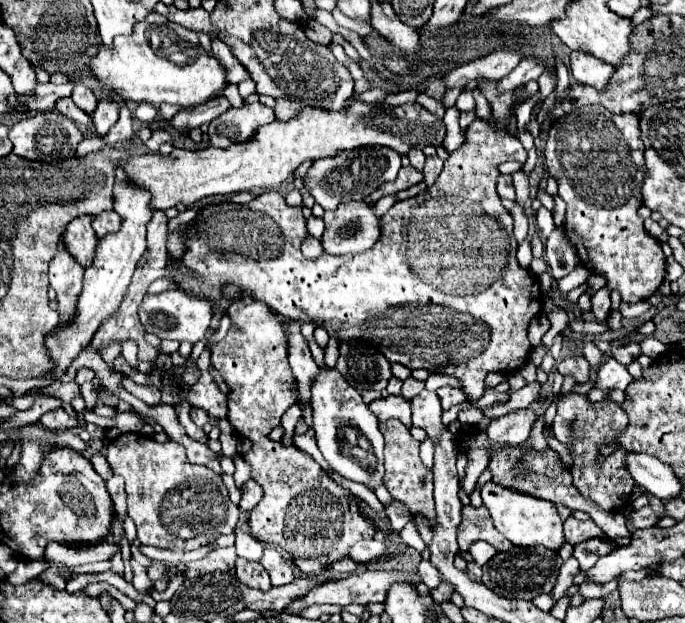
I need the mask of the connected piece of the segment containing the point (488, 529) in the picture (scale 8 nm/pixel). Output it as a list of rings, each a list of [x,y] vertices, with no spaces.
[[[464,506],[462,508],[462,524],[458,530],[460,552],[468,552],[468,548],[478,540],[492,544],[500,552],[508,552],[512,548],[512,544],[492,526],[492,518],[488,518],[488,512],[484,508],[476,510],[472,506]]]

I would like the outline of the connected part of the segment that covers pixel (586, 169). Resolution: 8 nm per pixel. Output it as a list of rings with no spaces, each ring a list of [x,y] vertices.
[[[572,110],[564,116],[560,116],[558,120],[554,120],[550,132],[548,132],[548,140],[546,140],[546,148],[544,148],[544,160],[546,160],[546,170],[552,178],[556,178],[558,182],[558,196],[566,202],[566,224],[564,224],[564,230],[566,230],[566,236],[568,240],[576,246],[578,250],[578,256],[582,260],[582,264],[592,270],[592,272],[598,272],[598,274],[604,274],[608,278],[608,290],[618,290],[622,294],[622,302],[640,302],[644,298],[648,298],[650,294],[654,294],[660,284],[664,282],[664,276],[666,276],[666,258],[662,254],[662,246],[656,238],[652,238],[646,230],[644,230],[644,220],[638,216],[638,208],[642,206],[642,194],[640,194],[640,188],[642,188],[642,182],[644,182],[644,174],[646,174],[646,164],[644,164],[644,146],[642,146],[642,140],[640,140],[640,128],[638,128],[638,116],[636,114],[612,114],[608,110],[598,110],[598,112],[592,112],[594,116],[586,116],[586,118],[594,118],[594,122],[578,122],[582,120],[584,116],[578,112],[578,110]]]

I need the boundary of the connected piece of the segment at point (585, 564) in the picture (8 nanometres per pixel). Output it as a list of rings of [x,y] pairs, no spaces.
[[[584,540],[580,544],[574,546],[574,558],[578,560],[580,564],[580,570],[590,570],[596,560],[604,554],[610,554],[614,548],[618,548],[618,544],[614,540],[608,540],[608,542],[602,542],[602,540]]]

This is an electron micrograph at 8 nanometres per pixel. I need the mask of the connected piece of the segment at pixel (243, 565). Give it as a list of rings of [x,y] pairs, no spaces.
[[[236,558],[236,578],[250,588],[258,588],[258,590],[272,588],[268,572],[264,570],[264,566],[260,566],[260,562],[254,560]]]

